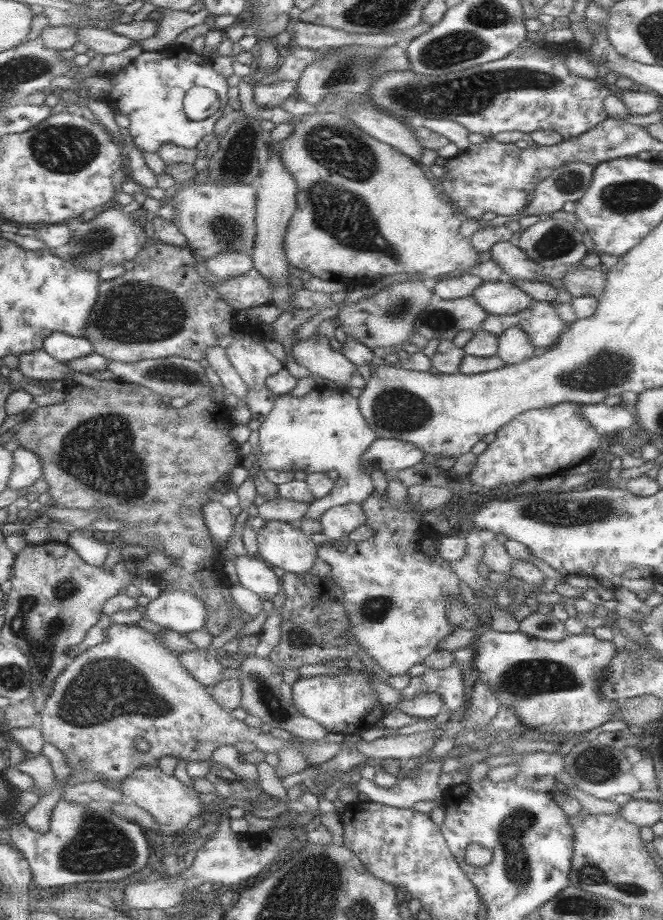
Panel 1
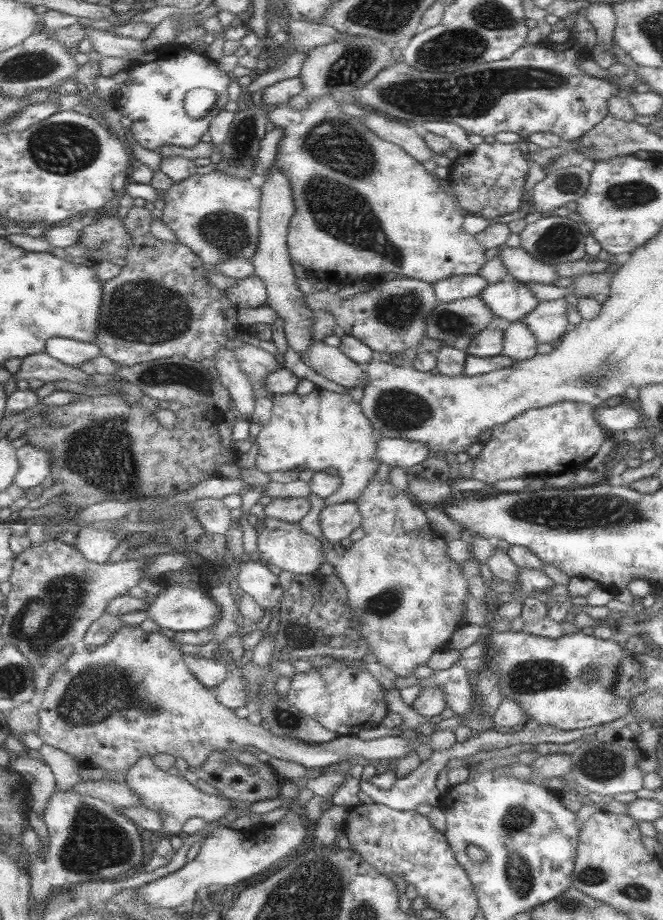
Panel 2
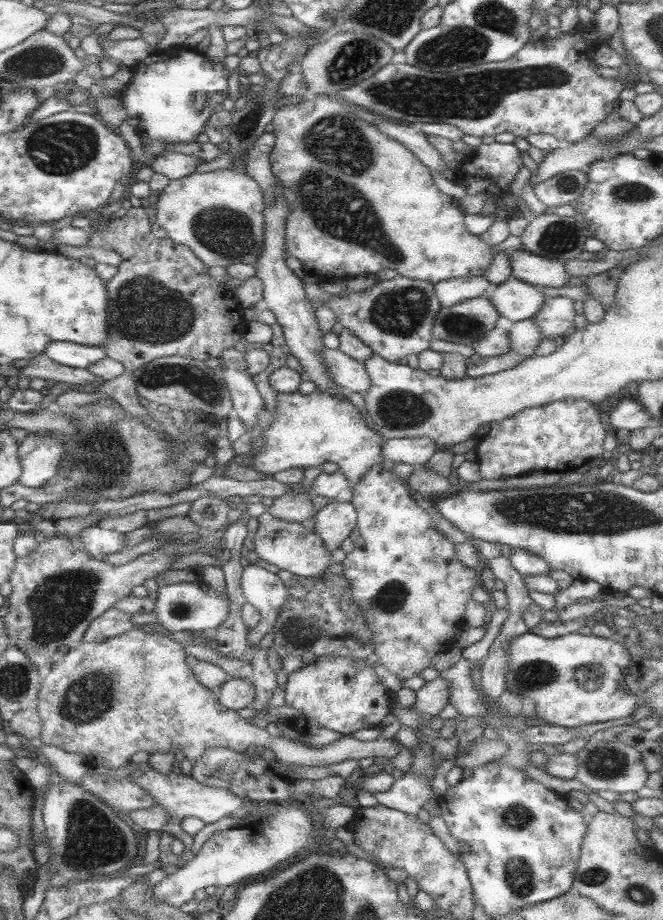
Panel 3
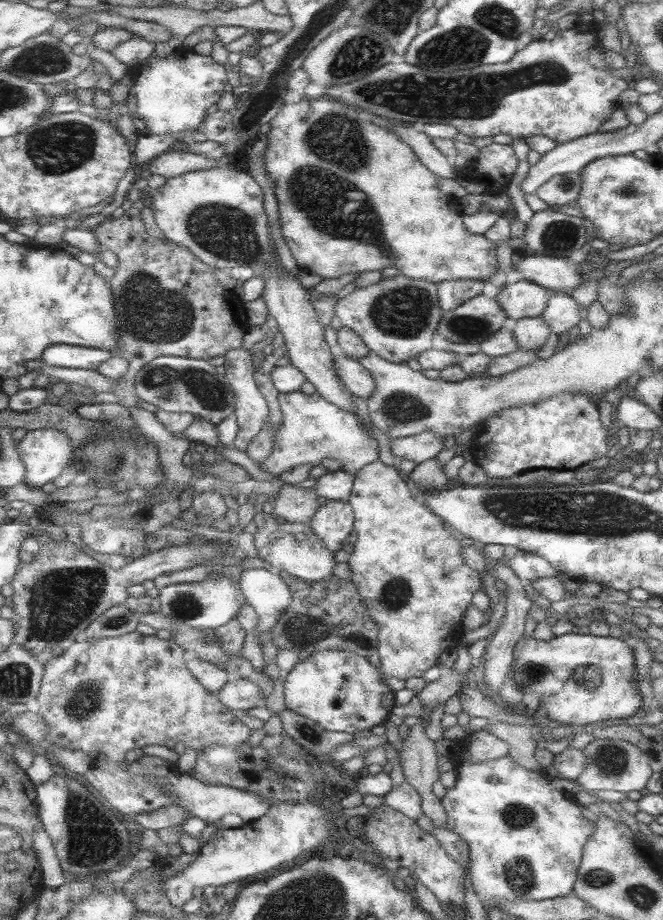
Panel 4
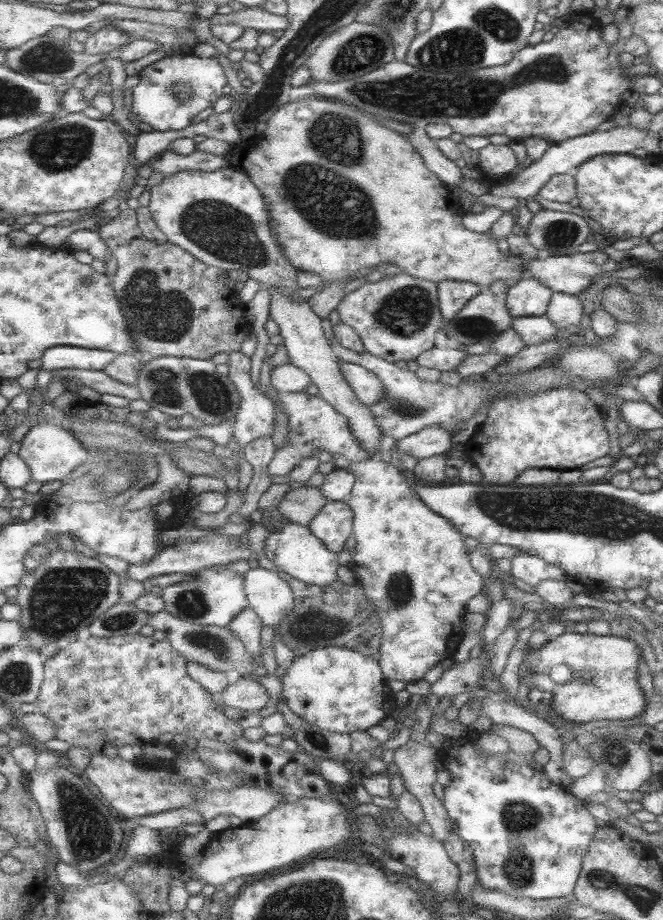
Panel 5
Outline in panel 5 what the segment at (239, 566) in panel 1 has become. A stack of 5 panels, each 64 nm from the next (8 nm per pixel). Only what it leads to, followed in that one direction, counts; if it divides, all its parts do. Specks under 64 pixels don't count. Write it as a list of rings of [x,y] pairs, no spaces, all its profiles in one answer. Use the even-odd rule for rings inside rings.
[[[253,568],[243,574],[247,608],[259,618],[261,626],[277,626],[293,608],[293,590],[281,580],[279,572]]]

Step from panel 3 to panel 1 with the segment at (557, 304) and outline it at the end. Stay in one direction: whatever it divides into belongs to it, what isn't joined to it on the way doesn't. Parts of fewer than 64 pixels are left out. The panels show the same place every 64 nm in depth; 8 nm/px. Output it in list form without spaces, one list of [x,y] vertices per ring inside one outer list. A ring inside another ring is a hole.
[[[531,300],[531,304],[513,314],[513,316],[487,316],[483,322],[481,322],[481,330],[483,332],[489,332],[489,334],[495,334],[499,336],[503,330],[511,328],[511,326],[519,326],[533,348],[551,348],[563,328],[565,328],[565,322],[557,318],[557,312],[555,312],[557,304],[555,302],[535,302]]]

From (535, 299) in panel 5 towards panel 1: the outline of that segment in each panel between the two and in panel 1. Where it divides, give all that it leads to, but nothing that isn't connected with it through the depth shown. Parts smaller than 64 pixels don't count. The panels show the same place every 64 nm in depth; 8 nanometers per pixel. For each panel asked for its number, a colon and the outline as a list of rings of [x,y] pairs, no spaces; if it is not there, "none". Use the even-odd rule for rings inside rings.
1: [[[509,278],[499,282],[483,282],[471,294],[475,304],[487,312],[487,316],[513,316],[531,304],[531,296],[521,292]]]
2: [[[503,276],[499,282],[487,284],[479,298],[495,318],[501,318],[509,324],[521,320],[539,304],[539,300],[533,298],[533,294],[511,276]]]
3: [[[507,278],[505,282],[497,284],[491,290],[487,300],[493,304],[493,308],[501,318],[519,322],[519,320],[531,320],[533,314],[541,308],[545,298],[541,294],[541,288]]]
4: [[[519,280],[515,284],[503,286],[495,298],[499,300],[499,306],[505,312],[507,320],[521,320],[539,318],[549,296],[551,292],[547,288],[541,288],[535,282]]]

